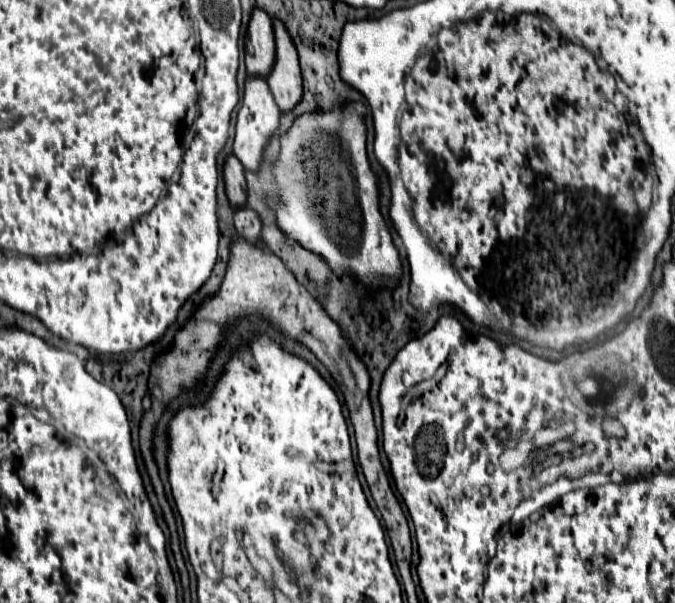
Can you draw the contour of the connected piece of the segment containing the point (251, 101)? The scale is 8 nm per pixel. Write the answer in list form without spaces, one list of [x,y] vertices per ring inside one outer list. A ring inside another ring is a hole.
[[[248,77],[246,87],[244,87],[244,101],[238,111],[236,139],[234,139],[234,155],[244,165],[244,169],[248,169],[248,171],[260,169],[264,149],[270,143],[270,139],[278,127],[280,127],[280,113],[278,113],[278,107],[274,105],[274,97],[272,97],[266,81],[260,77]]]

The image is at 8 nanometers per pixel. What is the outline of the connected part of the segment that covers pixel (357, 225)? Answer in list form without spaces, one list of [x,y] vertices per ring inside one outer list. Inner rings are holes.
[[[354,103],[332,113],[306,115],[292,131],[280,137],[282,149],[276,163],[280,201],[270,205],[276,211],[278,227],[306,249],[322,255],[334,273],[350,273],[366,287],[394,287],[400,277],[400,259],[390,231],[378,211],[376,177],[366,155],[364,105]]]

